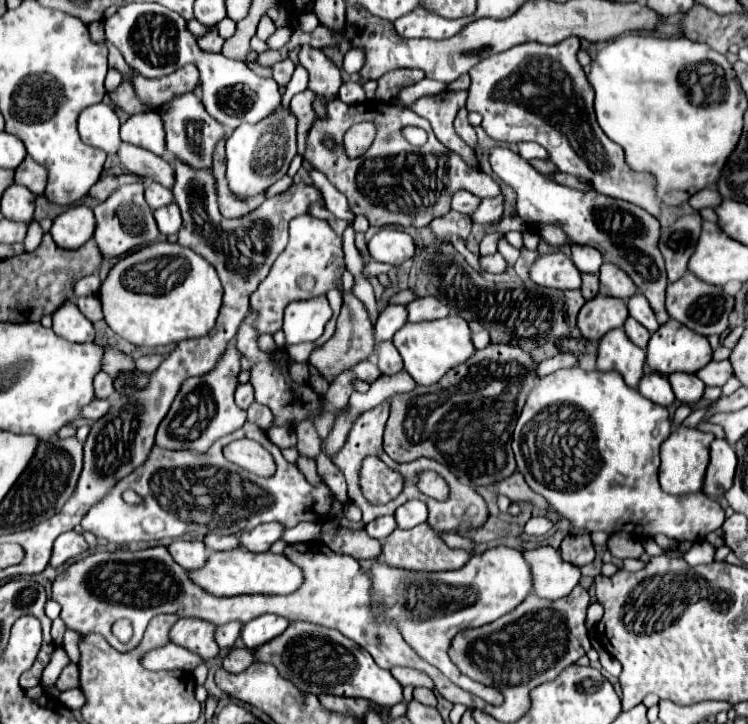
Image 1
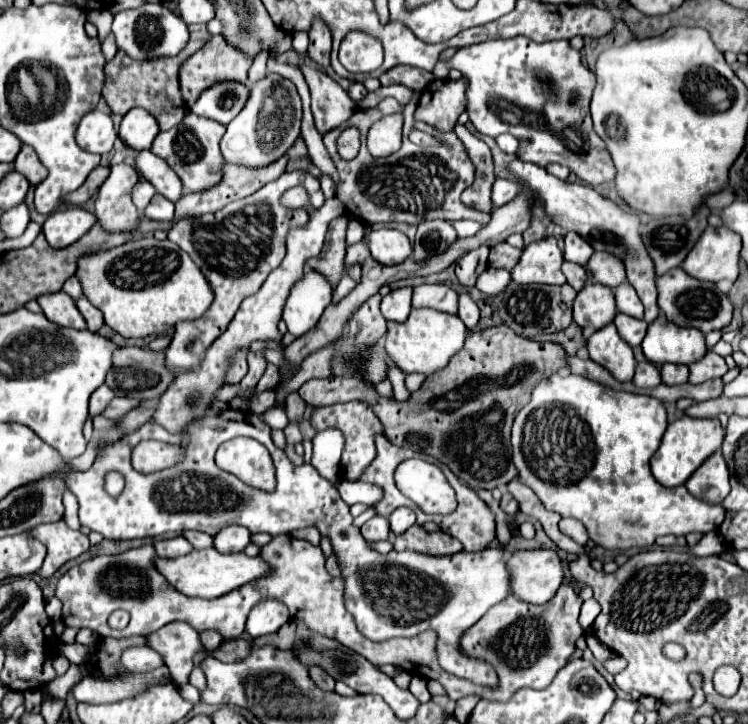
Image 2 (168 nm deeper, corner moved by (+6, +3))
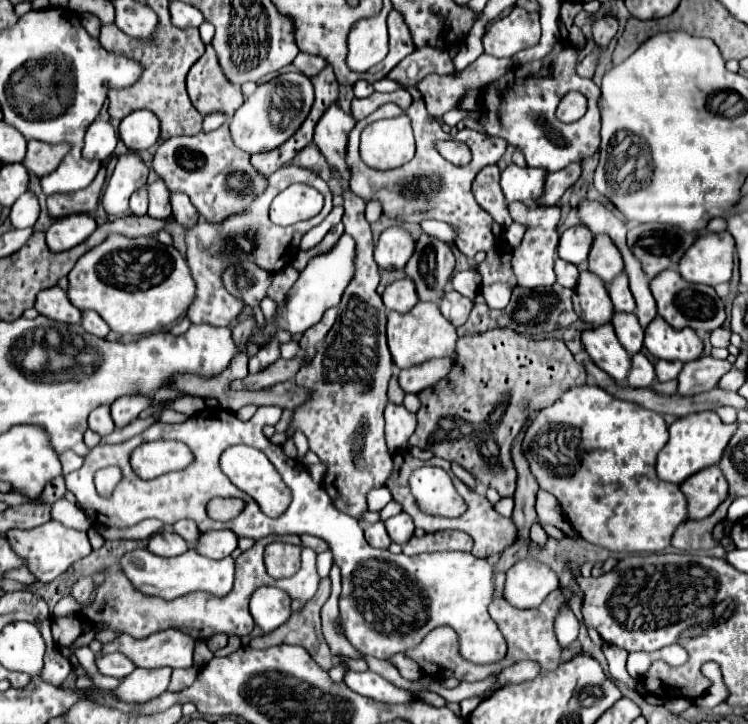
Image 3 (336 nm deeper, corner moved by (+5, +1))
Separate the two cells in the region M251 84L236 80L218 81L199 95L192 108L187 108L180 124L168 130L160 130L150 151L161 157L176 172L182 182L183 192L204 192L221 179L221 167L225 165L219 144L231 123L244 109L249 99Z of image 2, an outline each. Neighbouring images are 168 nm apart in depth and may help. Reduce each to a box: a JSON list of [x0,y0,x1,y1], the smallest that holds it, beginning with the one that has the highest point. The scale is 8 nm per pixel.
[[191,80,251,125],[150,107,227,193]]

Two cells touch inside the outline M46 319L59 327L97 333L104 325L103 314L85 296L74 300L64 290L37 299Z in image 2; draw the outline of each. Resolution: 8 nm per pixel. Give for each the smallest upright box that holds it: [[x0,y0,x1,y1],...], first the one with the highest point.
[[37,290,87,330],[75,296,105,333]]

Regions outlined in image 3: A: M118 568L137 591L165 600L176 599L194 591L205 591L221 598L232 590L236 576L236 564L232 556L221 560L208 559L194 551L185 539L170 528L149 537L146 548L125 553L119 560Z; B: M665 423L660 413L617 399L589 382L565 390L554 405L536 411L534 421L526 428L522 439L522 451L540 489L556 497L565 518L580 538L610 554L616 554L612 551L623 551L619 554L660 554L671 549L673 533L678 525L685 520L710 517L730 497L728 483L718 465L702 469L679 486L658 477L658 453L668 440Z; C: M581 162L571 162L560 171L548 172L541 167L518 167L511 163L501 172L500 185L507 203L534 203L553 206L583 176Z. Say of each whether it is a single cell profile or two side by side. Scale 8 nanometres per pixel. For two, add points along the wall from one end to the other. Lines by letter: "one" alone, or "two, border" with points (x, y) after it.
A: two, border (190, 548), (172, 557), (159, 556), (146, 549)
B: two, border (678, 486), (686, 501), (685, 510), (688, 519)
C: two, border (549, 172), (545, 176), (543, 191), (537, 201)

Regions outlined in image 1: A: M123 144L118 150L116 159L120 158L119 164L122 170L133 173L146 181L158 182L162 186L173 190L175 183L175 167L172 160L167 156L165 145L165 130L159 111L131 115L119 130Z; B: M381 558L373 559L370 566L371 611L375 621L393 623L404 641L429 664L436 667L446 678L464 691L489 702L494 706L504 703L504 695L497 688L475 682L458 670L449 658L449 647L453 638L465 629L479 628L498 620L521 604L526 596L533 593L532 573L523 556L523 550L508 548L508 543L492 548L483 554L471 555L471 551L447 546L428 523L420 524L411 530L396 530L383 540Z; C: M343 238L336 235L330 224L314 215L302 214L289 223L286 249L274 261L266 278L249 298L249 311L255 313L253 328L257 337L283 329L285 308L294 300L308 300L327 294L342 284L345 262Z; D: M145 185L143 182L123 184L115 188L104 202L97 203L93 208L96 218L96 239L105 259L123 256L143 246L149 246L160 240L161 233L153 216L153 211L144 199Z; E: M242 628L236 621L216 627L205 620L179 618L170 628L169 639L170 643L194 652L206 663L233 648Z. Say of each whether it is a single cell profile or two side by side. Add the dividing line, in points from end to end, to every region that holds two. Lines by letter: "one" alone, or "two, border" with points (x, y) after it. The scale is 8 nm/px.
A: two, border (123, 142), (126, 141), (133, 145), (140, 145), (153, 153), (166, 156)
B: two, border (471, 555), (457, 569), (438, 571), (418, 571), (397, 567), (381, 558)
C: one
D: one
E: two, border (216, 627), (213, 631), (213, 638), (222, 651)

